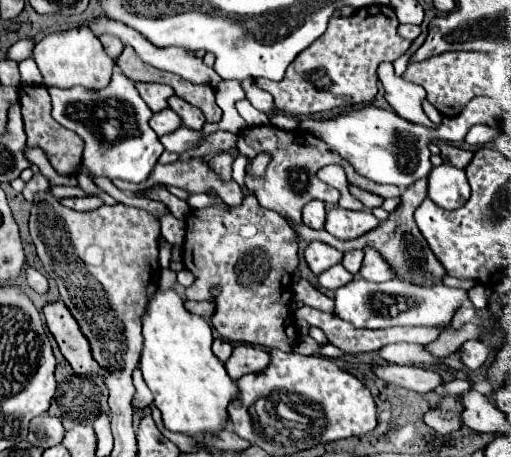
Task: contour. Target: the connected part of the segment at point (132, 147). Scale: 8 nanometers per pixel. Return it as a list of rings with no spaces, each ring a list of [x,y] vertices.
[[[33,59],[19,63],[21,85],[41,85],[47,87],[53,99],[53,119],[65,129],[75,131],[85,141],[83,165],[93,175],[103,175],[111,179],[123,179],[131,183],[141,183],[153,171],[163,145],[159,143],[157,133],[149,127],[153,111],[139,97],[135,83],[127,79],[121,69],[115,69],[113,79],[107,87],[91,91],[85,87],[49,87],[43,82],[42,75]]]

